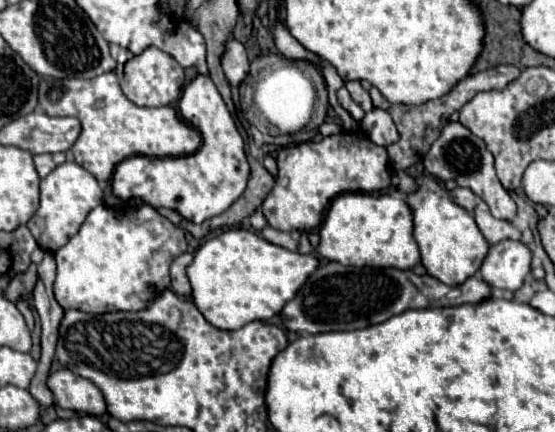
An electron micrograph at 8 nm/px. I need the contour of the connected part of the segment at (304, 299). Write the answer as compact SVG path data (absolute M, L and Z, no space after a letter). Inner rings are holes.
M338 262L320 266L300 288L296 298L282 310L284 326L298 334L320 334L332 330L358 330L380 324L390 316L402 314L410 308L458 306L476 304L490 298L490 286L478 276L468 278L460 286L446 286L440 280L424 274L416 276L412 270L398 268L348 268Z

